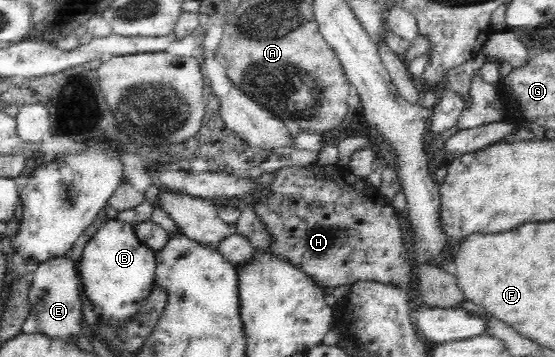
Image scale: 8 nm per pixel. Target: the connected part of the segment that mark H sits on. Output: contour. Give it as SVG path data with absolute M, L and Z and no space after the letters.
M319 163L309 164L307 166L285 166L279 170L273 172L273 182L267 186L267 192L265 192L265 197L261 199L255 198L253 208L255 214L263 221L269 232L269 236L273 238L273 243L264 250L277 259L283 259L291 263L294 267L297 267L303 273L309 275L316 283L320 286L343 286L343 284L353 284L357 281L375 281L383 283L391 283L393 286L402 286L407 289L411 274L411 266L413 266L413 261L409 258L409 253L407 252L407 246L403 242L403 231L401 231L401 222L399 218L399 213L396 209L387 205L385 197L380 194L380 191L370 184L360 176L355 176L352 174L350 169L345 170L343 176L339 176L341 180L337 180L337 170L341 172L341 168L335 168L335 165L321 166Z

